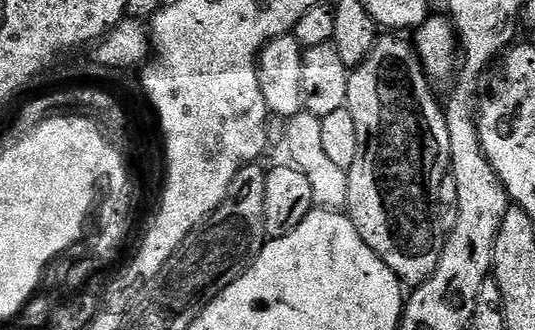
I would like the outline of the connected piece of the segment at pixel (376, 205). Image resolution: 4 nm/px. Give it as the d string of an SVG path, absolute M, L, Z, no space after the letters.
M395 34L380 35L371 48L371 53L353 69L349 78L349 94L347 95L346 108L349 110L349 114L353 114L353 123L357 126L357 158L353 158L353 166L346 169L349 194L347 195L345 215L353 222L357 234L361 234L365 246L369 246L369 250L373 250L373 254L377 254L377 258L381 258L381 262L385 262L385 266L389 266L389 270L393 270L395 277L407 286L424 284L433 274L433 270L437 270L437 262L441 258L444 242L435 215L435 191L441 182L441 178L449 175L451 166L449 130L447 129L447 119L443 117L443 108L440 101L439 104L435 101L435 92L431 87L433 87L432 81L427 73L423 71L423 64L419 61L419 55L415 53L414 47L408 41L406 44L403 38Z

